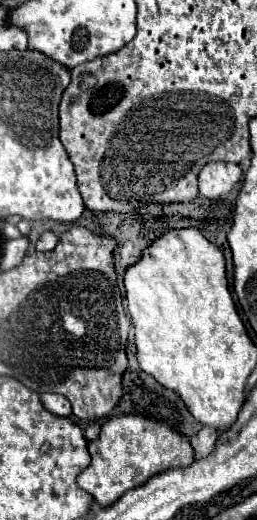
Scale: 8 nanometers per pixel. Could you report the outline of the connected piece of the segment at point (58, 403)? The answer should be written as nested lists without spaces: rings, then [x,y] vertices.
[[[40,394],[40,402],[44,404],[44,408],[48,412],[52,412],[54,416],[60,416],[60,418],[68,418],[72,414],[72,408],[70,408],[70,402],[60,396],[60,394]]]

